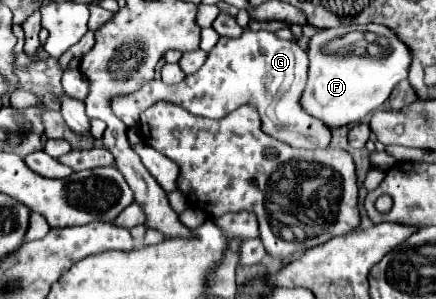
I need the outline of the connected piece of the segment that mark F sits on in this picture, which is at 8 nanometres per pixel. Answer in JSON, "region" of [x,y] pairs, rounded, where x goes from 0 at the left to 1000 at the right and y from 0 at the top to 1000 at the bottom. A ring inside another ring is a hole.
{"region":[[[819,84],[819,97],[860,104],[860,117],[883,117],[892,177],[883,191],[814,191],[814,184],[764,184],[745,177],[745,144],[764,124],[778,124],[773,97],[745,97],[718,117],[704,151],[709,184],[709,258],[700,304],[690,318],[690,358],[704,385],[741,405],[755,431],[791,425],[800,411],[833,405],[846,378],[874,358],[897,318],[901,291],[933,258],[943,217],[938,164],[878,84]]]}

